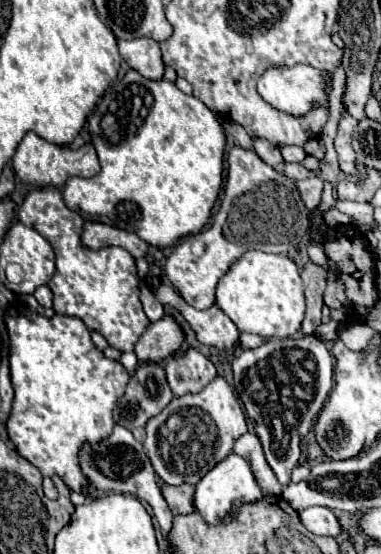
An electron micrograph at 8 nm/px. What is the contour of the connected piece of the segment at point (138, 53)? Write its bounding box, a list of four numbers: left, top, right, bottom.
[119,38,165,80]

